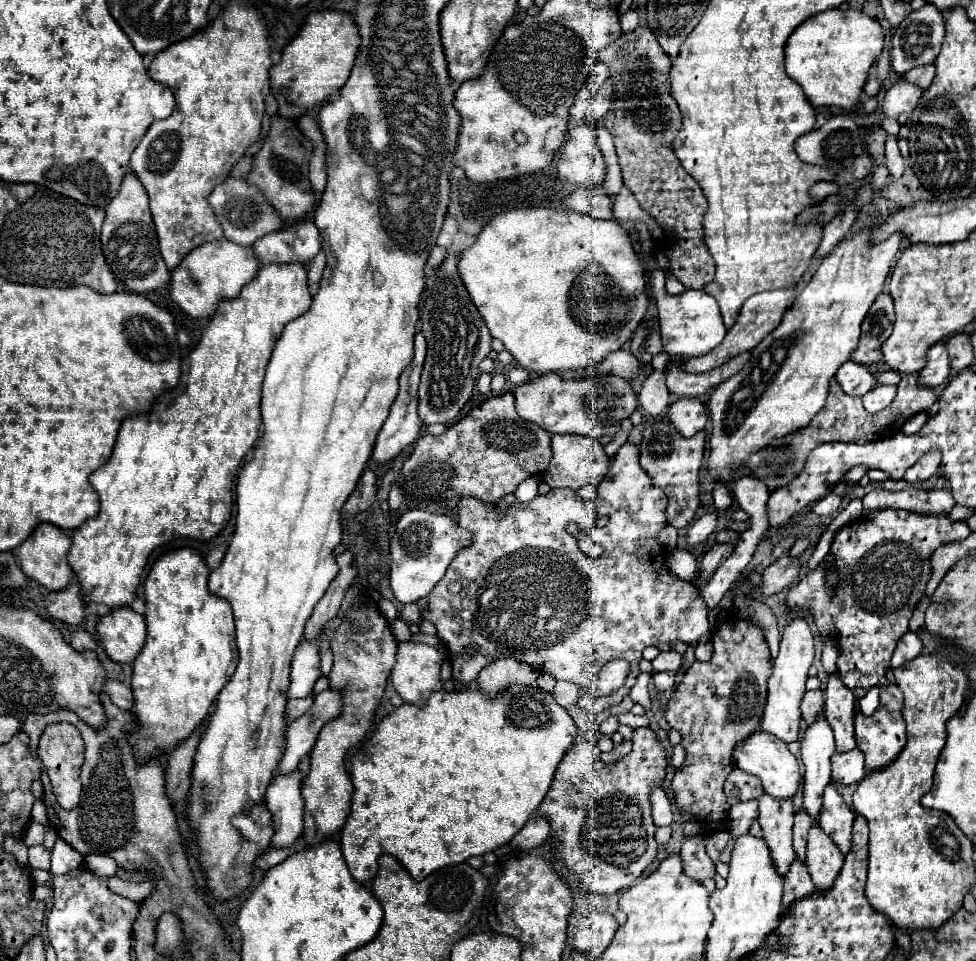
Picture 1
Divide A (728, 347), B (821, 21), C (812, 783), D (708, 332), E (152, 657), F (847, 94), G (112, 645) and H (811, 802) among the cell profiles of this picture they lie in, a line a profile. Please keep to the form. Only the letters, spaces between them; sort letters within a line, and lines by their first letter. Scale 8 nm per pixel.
A
B F
C H
D
E
G

